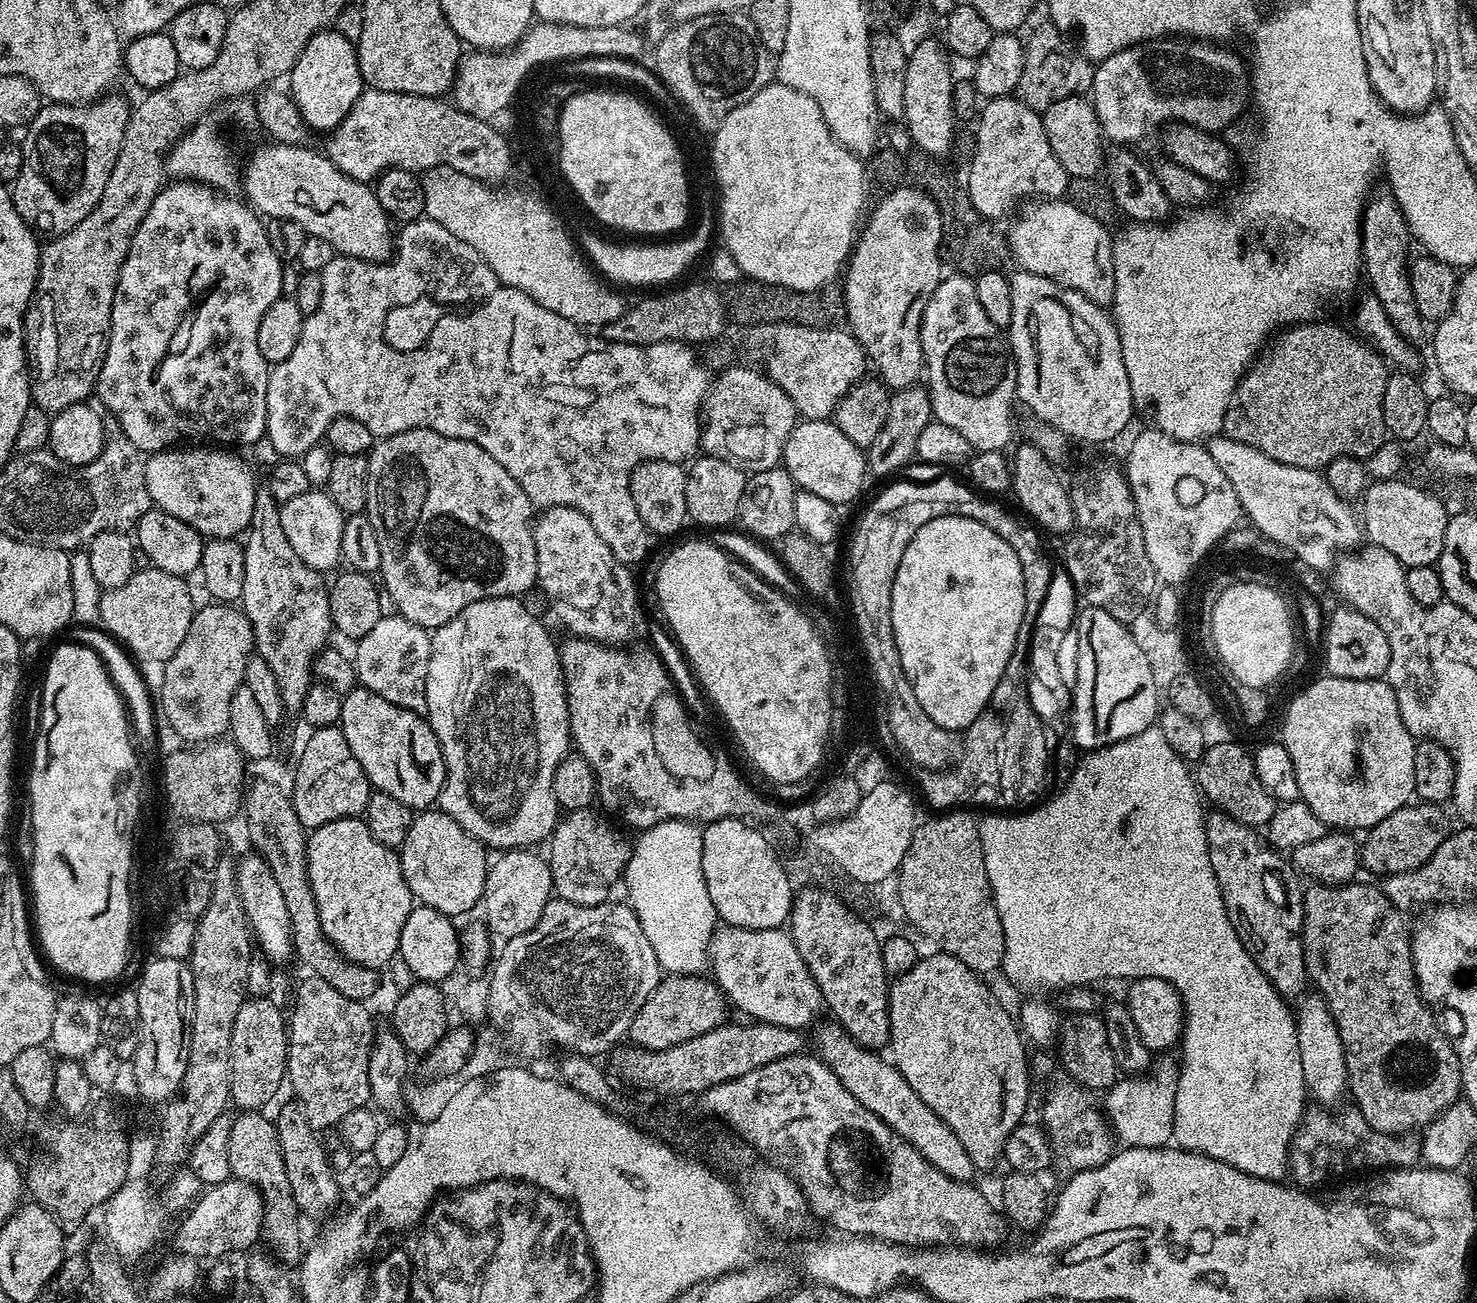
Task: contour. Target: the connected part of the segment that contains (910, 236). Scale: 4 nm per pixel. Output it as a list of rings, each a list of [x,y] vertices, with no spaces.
[[[896,187],[880,196],[880,205],[873,210],[868,225],[866,220],[855,241],[843,273],[844,282],[842,281],[847,327],[856,341],[864,347],[874,368],[880,371],[879,379],[892,390],[913,387],[919,381],[916,379],[919,376],[921,379],[925,371],[920,323],[928,300],[942,279],[940,256],[942,260],[944,223],[940,207],[928,197],[924,189],[906,187]]]

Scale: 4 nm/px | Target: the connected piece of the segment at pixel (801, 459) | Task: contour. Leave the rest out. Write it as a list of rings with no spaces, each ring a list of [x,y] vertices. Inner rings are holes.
[[[801,419],[790,434],[790,438],[786,438],[782,467],[790,474],[799,491],[818,494],[818,498],[826,498],[826,502],[837,506],[845,506],[844,504],[850,503],[851,500],[858,499],[860,491],[864,488],[864,476],[869,475],[865,453],[857,444],[850,442],[850,438],[846,438],[846,434],[842,434],[840,427],[831,419]]]

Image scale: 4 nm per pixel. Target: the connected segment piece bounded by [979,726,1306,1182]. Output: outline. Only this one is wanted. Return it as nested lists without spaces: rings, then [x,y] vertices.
[[[1158,726],[1142,730],[1142,734],[1134,734],[1134,738],[1126,738],[1105,748],[1089,751],[1085,756],[1088,757],[1085,760],[1083,757],[1072,769],[1072,777],[1062,785],[1062,790],[1053,800],[1045,799],[1019,814],[988,814],[985,815],[988,816],[985,820],[979,821],[986,874],[990,878],[992,897],[1004,935],[1002,973],[1004,972],[1010,983],[1021,984],[1024,988],[1040,988],[1045,984],[1048,988],[1060,988],[1059,990],[1080,985],[1092,986],[1096,984],[1095,980],[1116,980],[1119,976],[1149,976],[1170,982],[1174,990],[1178,990],[1180,1001],[1184,1003],[1184,1064],[1182,1060],[1179,1065],[1177,1096],[1174,1098],[1172,1140],[1175,1147],[1183,1148],[1185,1152],[1209,1156],[1218,1162],[1226,1162],[1254,1178],[1283,1181],[1288,1172],[1288,1147],[1291,1146],[1292,1136],[1306,1111],[1306,1089],[1302,1057],[1298,1055],[1296,1018],[1293,1009],[1288,1009],[1289,1001],[1280,996],[1278,990],[1274,990],[1246,946],[1242,946],[1240,936],[1226,914],[1218,878],[1214,874],[1214,866],[1210,866],[1210,850],[1204,829],[1206,808],[1193,773],[1184,759],[1174,754],[1174,749],[1167,744]]]

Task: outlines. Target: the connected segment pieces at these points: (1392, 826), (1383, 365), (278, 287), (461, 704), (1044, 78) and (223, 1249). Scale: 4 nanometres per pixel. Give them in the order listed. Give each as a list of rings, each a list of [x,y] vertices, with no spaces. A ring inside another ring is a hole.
[[[1412,802],[1394,810],[1394,814],[1382,818],[1382,822],[1367,829],[1360,844],[1360,862],[1363,871],[1373,872],[1377,878],[1383,878],[1421,868],[1434,854],[1434,850],[1442,846],[1450,831],[1444,810],[1438,804]]]
[[[1318,323],[1294,324],[1287,330],[1281,331],[1275,337],[1275,340],[1277,339],[1276,345],[1274,345],[1274,340],[1274,343],[1271,345],[1271,348],[1273,347],[1272,353],[1269,354],[1268,360],[1261,359],[1255,366],[1249,367],[1239,384],[1237,384],[1236,392],[1233,394],[1232,401],[1228,404],[1228,409],[1224,415],[1222,432],[1223,435],[1234,438],[1234,442],[1246,442],[1246,446],[1254,446],[1258,450],[1262,450],[1262,454],[1266,454],[1283,464],[1298,466],[1299,468],[1323,470],[1328,467],[1330,462],[1334,462],[1334,458],[1342,458],[1343,456],[1371,458],[1384,444],[1386,429],[1384,419],[1382,418],[1382,402],[1386,394],[1386,382],[1390,375],[1390,368],[1384,357],[1375,348],[1369,346],[1363,339],[1357,338],[1351,331],[1349,331],[1350,333],[1343,332],[1336,324]]]
[[[172,182],[161,188],[146,218],[142,218],[142,222],[132,233],[126,262],[122,262],[122,270],[118,274],[108,345],[94,389],[95,395],[100,395],[101,402],[108,407],[107,415],[119,422],[126,438],[134,442],[141,454],[167,452],[169,448],[181,442],[211,442],[216,446],[253,446],[259,440],[265,439],[268,431],[266,390],[270,366],[266,358],[262,358],[262,350],[258,350],[258,322],[262,322],[262,314],[266,314],[266,310],[270,310],[270,306],[274,306],[274,302],[281,299],[284,291],[284,269],[285,265],[270,246],[265,221],[247,203],[231,200],[223,191],[213,190],[195,182]]]
[[[495,596],[474,602],[462,610],[450,622],[431,633],[430,666],[426,670],[426,719],[440,743],[444,755],[444,785],[438,801],[439,811],[444,812],[467,833],[489,849],[496,850],[530,848],[549,839],[558,821],[558,805],[554,798],[554,770],[570,752],[572,731],[568,721],[568,694],[564,691],[564,671],[560,669],[560,649],[552,641],[544,624],[515,596]]]
[[[1051,22],[1038,25],[1026,36],[1022,78],[1018,78],[1015,95],[1022,102],[1026,102],[1026,106],[1041,114],[1050,106],[1054,106],[1054,102],[1062,102],[1062,98],[1079,93],[1080,83],[1083,80],[1085,83],[1086,80],[1085,61],[1077,45],[1073,41],[1071,44],[1064,36],[1067,35]]]
[[[231,1178],[207,1187],[182,1219],[182,1226],[174,1240],[182,1252],[180,1254],[194,1258],[218,1258],[244,1250],[261,1237],[264,1203],[260,1192],[252,1184]]]

